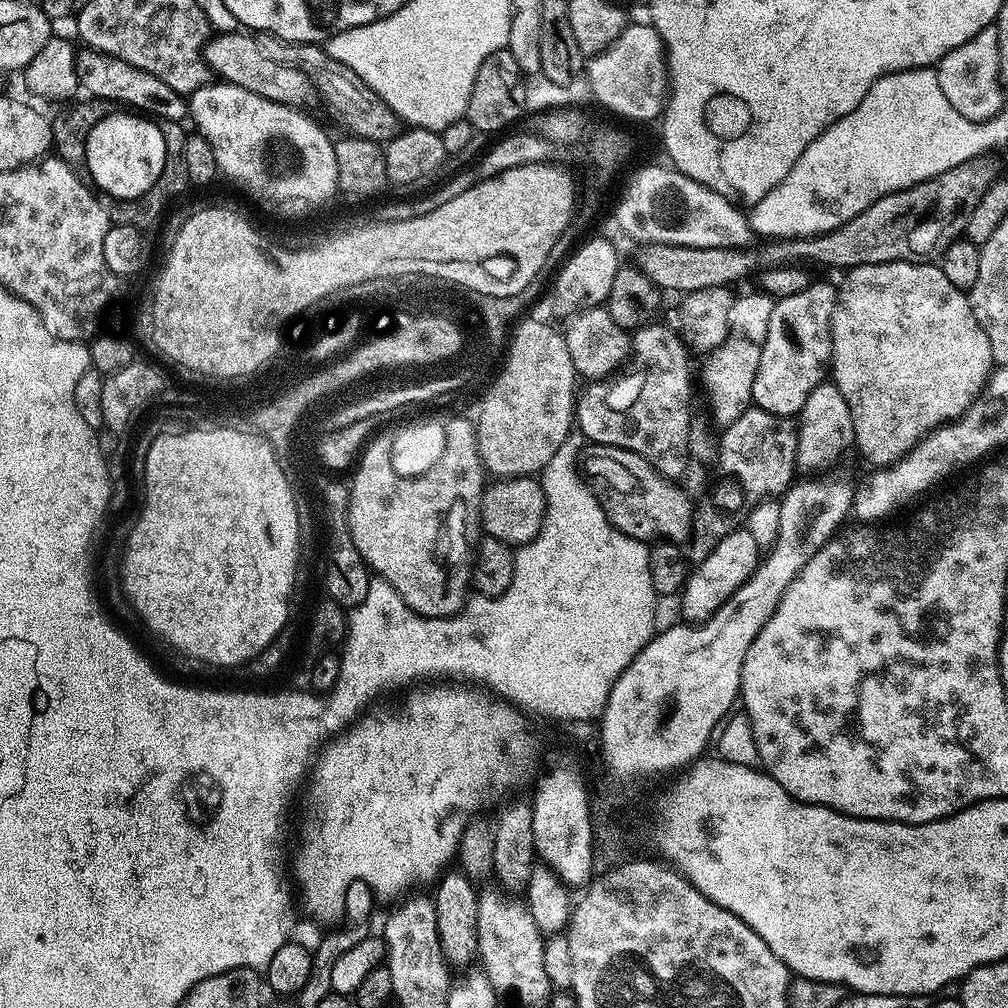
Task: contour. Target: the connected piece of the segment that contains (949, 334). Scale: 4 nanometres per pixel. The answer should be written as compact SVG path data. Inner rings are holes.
M882 262L881 264L863 264L857 268L849 268L843 273L844 281L839 281L836 293L836 305L832 311L832 363L830 365L831 383L842 390L842 398L846 398L846 406L850 406L850 418L854 422L855 451L860 451L864 460L869 460L876 468L887 468L896 465L920 440L926 439L930 433L943 424L950 424L962 416L984 391L989 376L994 371L994 361L990 350L990 338L978 326L978 318L974 318L972 307L965 289L954 286L946 274L942 274L939 266L932 262Z

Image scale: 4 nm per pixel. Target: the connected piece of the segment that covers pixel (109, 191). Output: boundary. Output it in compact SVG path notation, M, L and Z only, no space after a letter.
M116 110L103 116L98 126L90 130L86 142L82 145L82 152L85 162L88 163L88 172L92 175L91 183L101 193L104 191L104 194L113 200L138 200L142 194L146 194L146 190L150 190L150 186L154 186L154 182L158 182L162 166L166 166L168 144L162 138L162 130L155 119L144 114L133 114L128 110Z

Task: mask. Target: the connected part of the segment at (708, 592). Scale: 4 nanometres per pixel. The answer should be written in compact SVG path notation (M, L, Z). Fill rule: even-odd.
M742 527L734 534L726 534L703 562L695 565L688 573L688 579L679 593L680 612L685 621L703 622L710 619L721 606L738 591L754 574L756 565L762 559L762 549L754 542L754 534Z

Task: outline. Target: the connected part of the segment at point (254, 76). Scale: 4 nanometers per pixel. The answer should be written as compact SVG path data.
M247 31L213 35L204 45L204 60L223 83L242 86L242 90L250 90L250 94L270 98L270 102L288 104L301 110L307 109L307 104L317 103L318 93L310 78L302 70L278 62L268 55L259 39Z

